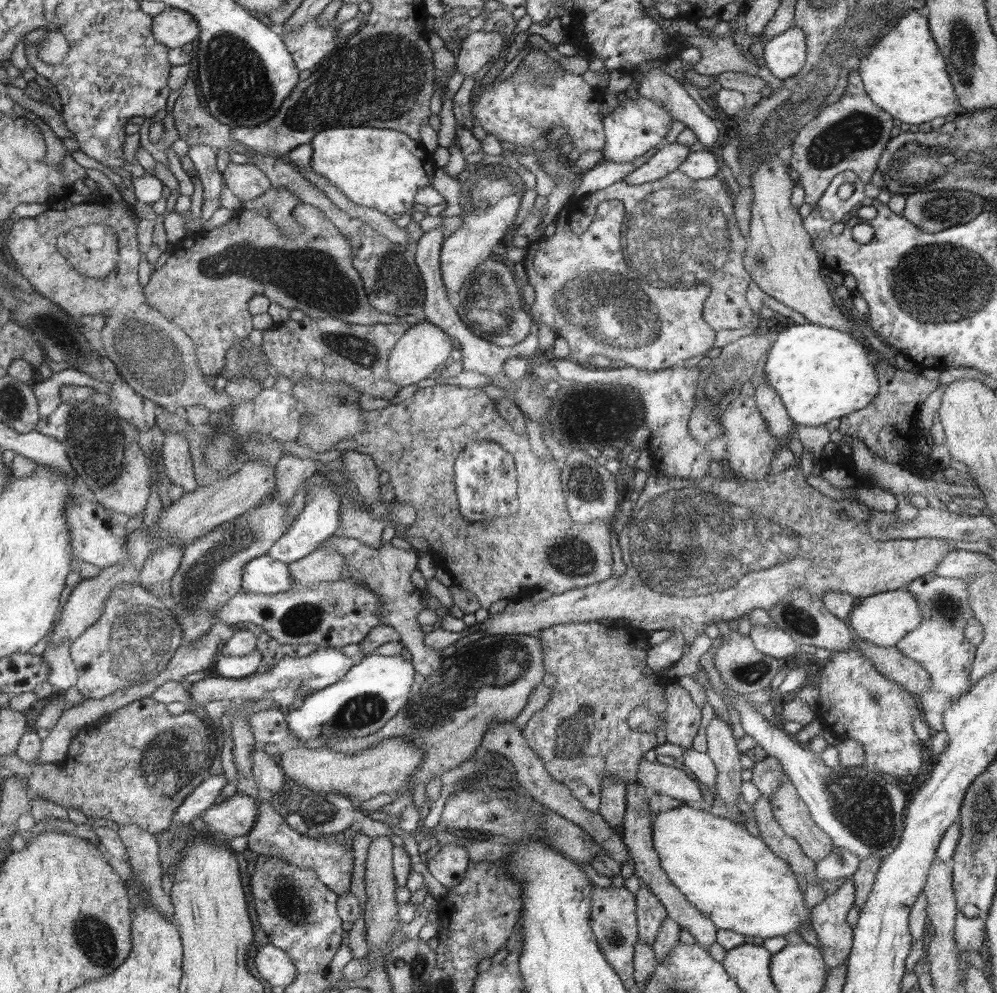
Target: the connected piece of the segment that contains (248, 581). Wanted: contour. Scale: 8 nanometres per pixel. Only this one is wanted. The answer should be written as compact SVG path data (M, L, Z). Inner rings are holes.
M267 554L255 558L243 568L243 588L246 592L278 594L294 588L288 564Z

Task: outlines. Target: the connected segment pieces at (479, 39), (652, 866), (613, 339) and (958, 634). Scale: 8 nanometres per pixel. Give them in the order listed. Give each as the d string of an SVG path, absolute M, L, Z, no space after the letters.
M476 31L465 35L458 52L456 70L462 72L465 78L475 75L482 66L498 56L503 46L505 34L500 31Z
M636 784L632 790L626 794L626 809L623 817L623 837L622 841L630 850L632 858L635 862L634 874L644 883L648 884L650 890L658 897L667 912L667 916L672 918L684 930L688 930L694 936L698 944L707 947L716 940L716 928L714 923L706 916L702 915L694 906L691 906L685 896L677 889L677 886L666 876L664 869L661 867L660 859L656 855L652 843L652 818L653 815L649 808L649 799L646 797L644 787Z
M606 200L599 204L597 213L592 220L591 226L587 228L586 232L582 234L576 234L570 227L569 221L567 220L567 210L562 208L559 212L558 222L556 223L556 231L552 237L540 237L537 241L532 241L526 247L527 256L524 257L522 264L523 270L526 272L529 283L534 292L536 293L536 300L534 304L527 307L528 314L530 314L534 325L542 323L550 327L556 334L556 337L561 337L566 340L570 348L569 359L582 365L582 366L593 366L593 356L599 355L608 359L624 360L629 366L636 366L636 368L646 371L662 371L674 366L682 366L685 360L692 357L697 357L705 354L707 351L714 348L714 342L716 341L716 331L712 329L712 326L704 320L702 317L702 311L704 303L707 298L711 295L710 285L699 285L698 287L678 289L675 286L670 288L658 288L652 287L647 283L644 276L634 268L631 267L629 262L626 260L625 251L622 243L622 232L624 218L626 216L625 206L618 200Z
M934 573L920 577L906 587L916 596L923 620L912 632L909 632L897 644L902 654L922 665L931 676L931 685L920 699L923 719L934 730L944 730L943 712L950 708L965 692L971 689L970 669L977 653L975 647L965 637L965 626L973 617L966 581L934 576Z

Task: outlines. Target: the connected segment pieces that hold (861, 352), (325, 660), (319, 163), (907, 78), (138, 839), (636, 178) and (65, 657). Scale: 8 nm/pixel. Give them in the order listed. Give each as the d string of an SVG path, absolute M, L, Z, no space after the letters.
M794 324L776 334L774 344L768 351L764 375L786 407L788 416L797 425L822 426L834 418L843 418L868 406L879 392L879 372L870 366L868 352L858 342L839 329L825 328L816 324Z
M320 647L317 651L304 657L284 657L274 667L262 669L261 672L244 678L224 678L209 673L203 680L194 682L186 688L191 696L191 704L186 703L186 710L191 710L197 705L205 705L212 700L221 700L227 703L241 699L262 699L285 711L290 708L295 709L303 703L308 695L338 683L361 659L356 655L350 658L350 656L342 654L341 647Z
M370 126L328 128L320 131L312 144L312 159L309 164L314 172L324 175L336 188L357 205L365 206L387 214L397 220L414 204L414 197L421 188L430 186L434 178L434 162L425 146L399 129Z
M916 9L906 11L902 14L898 23L888 31L888 36L880 40L880 44L875 44L876 48L871 48L866 59L862 60L857 68L859 75L863 79L866 91L870 98L880 108L886 112L892 112L898 120L906 124L930 124L934 118L948 116L948 114L962 114L960 106L954 96L954 88L950 76L946 74L946 64L940 52L939 45L936 44L930 29L928 18L920 15Z
M134 824L118 825L119 837L127 846L131 854L131 868L134 871L128 879L132 890L135 892L141 886L149 892L149 902L168 918L168 921L176 925L174 918L174 906L171 897L162 889L162 867L158 857L159 845L154 834L139 828Z
M677 141L667 144L658 150L651 158L623 178L626 184L642 184L665 177L676 170L680 163L688 156L690 146Z
M68 643L47 645L42 656L49 664L47 681L53 685L56 691L65 692L78 682L79 669L72 660Z

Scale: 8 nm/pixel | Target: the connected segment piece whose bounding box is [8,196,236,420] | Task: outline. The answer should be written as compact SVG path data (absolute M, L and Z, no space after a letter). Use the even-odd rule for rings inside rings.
M108 196L102 198L106 202L52 205L34 218L17 220L8 242L17 268L39 294L64 309L68 315L102 314L106 317L102 346L108 358L125 376L125 381L145 400L152 400L171 413L178 406L199 406L209 410L213 417L231 420L236 401L226 392L218 392L208 386L196 360L195 342L174 321L147 304L142 284L138 282L140 252L136 224L132 222L128 210L121 203L112 204ZM88 224L109 226L121 245L119 263L104 279L84 276L56 249L56 238L60 234Z

